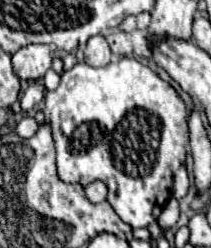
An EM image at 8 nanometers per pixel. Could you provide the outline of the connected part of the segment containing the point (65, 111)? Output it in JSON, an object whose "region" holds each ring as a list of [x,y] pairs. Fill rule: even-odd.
{"region":[[[128,33],[127,37],[134,58],[120,58],[114,62],[111,56],[110,64],[102,68],[78,62],[72,70],[62,74],[56,90],[46,92],[44,116],[46,124],[52,128],[58,178],[68,184],[92,184],[102,180],[108,186],[108,202],[116,214],[132,228],[148,228],[156,222],[172,194],[170,166],[182,166],[186,160],[188,124],[182,98],[136,56],[131,34]]]}

